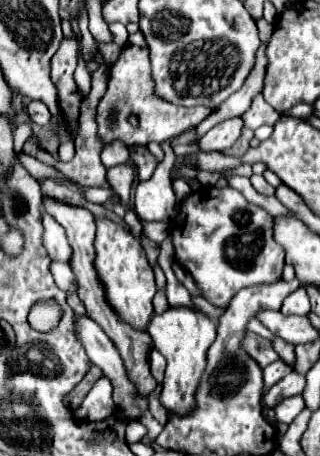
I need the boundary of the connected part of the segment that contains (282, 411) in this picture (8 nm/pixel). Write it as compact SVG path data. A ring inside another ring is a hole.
M302 395L284 399L284 401L278 403L276 409L274 409L274 411L276 411L276 421L278 421L278 423L290 425L302 409L304 409L304 399L302 399Z

